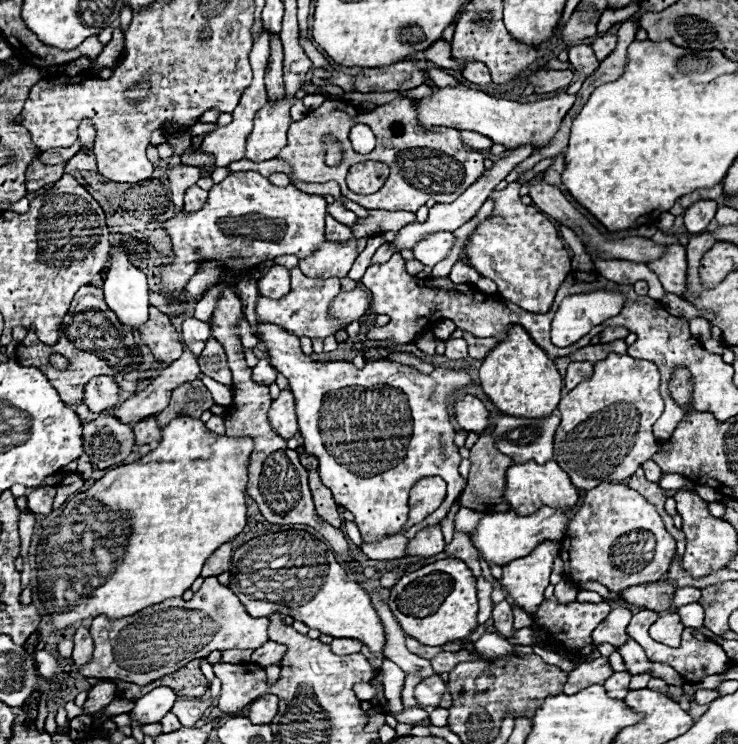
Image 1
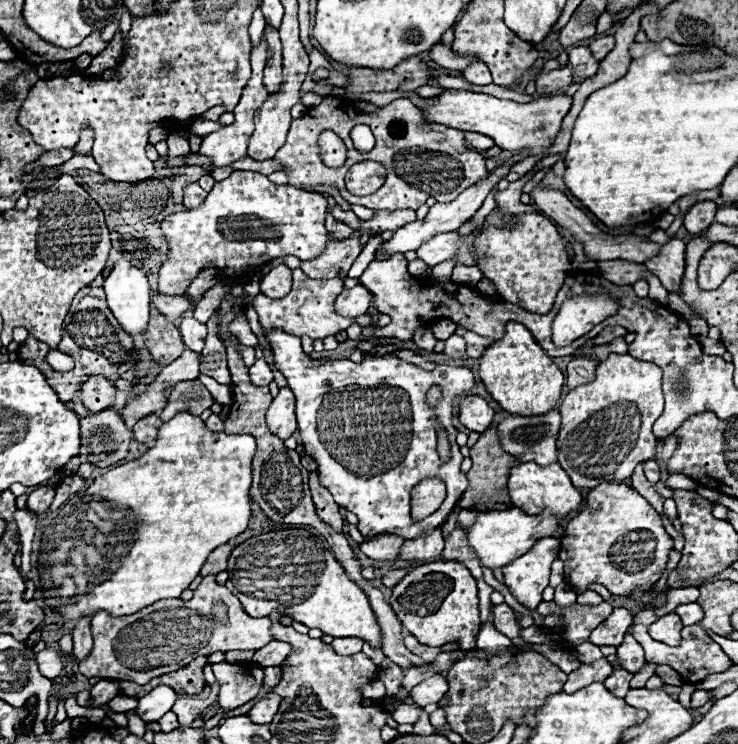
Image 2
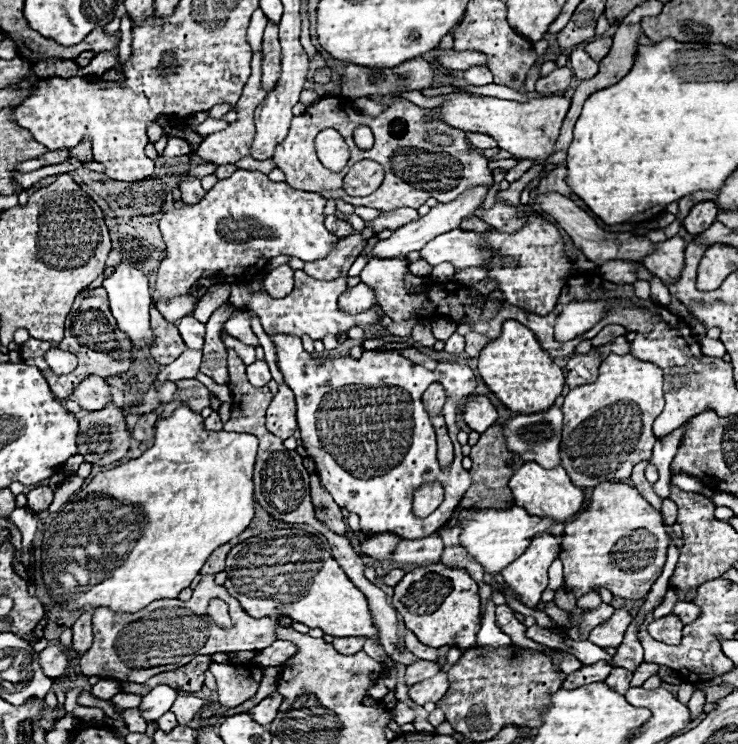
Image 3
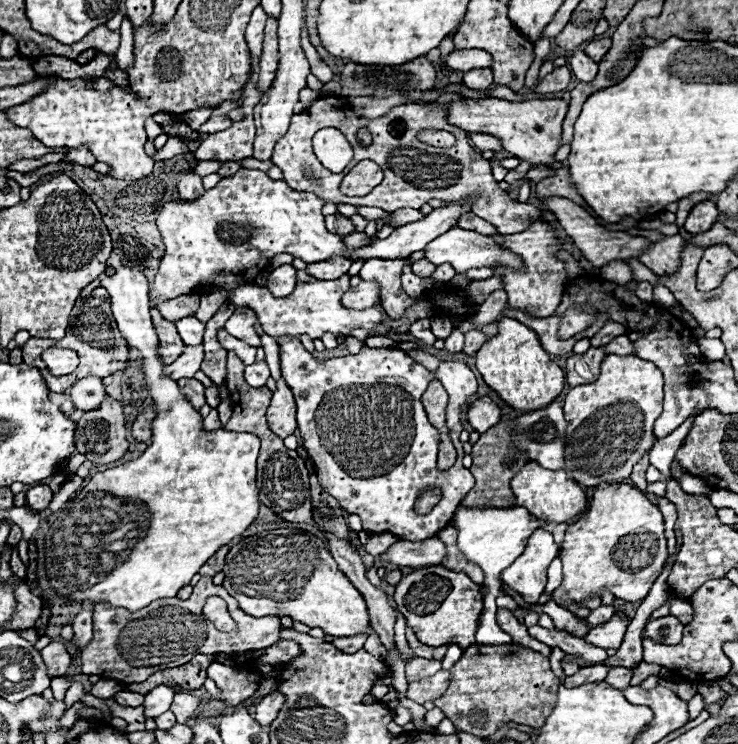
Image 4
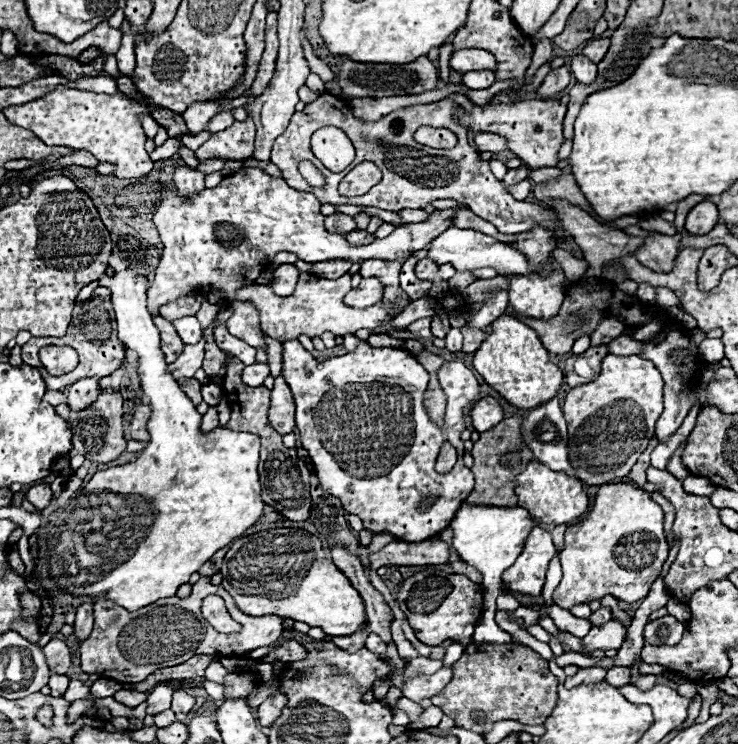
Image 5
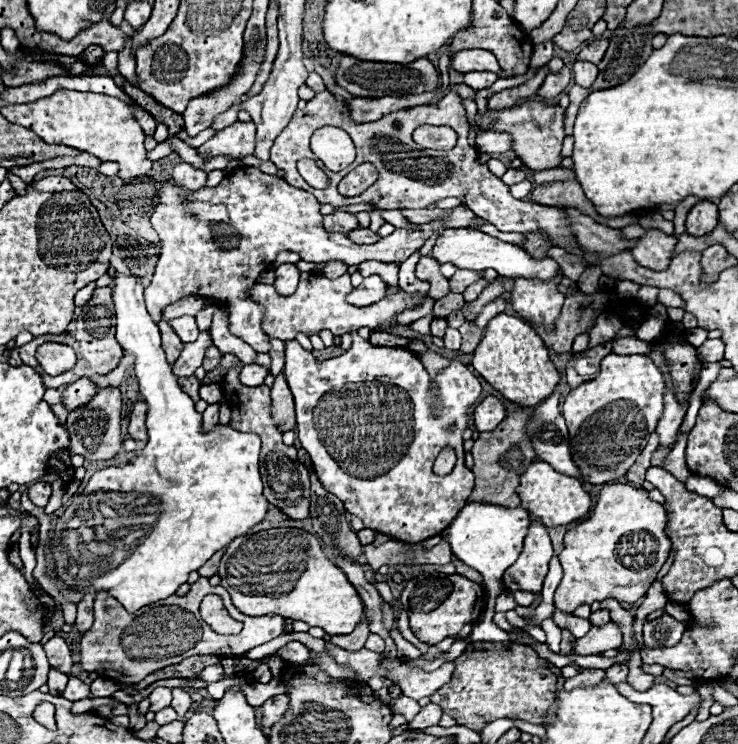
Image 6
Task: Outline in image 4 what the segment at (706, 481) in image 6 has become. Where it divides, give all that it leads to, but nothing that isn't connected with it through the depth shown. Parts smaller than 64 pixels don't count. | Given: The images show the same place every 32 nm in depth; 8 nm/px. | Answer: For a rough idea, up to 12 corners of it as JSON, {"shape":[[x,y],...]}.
{"shape":[[690,474],[674,478],[690,494],[708,494],[702,478]]}

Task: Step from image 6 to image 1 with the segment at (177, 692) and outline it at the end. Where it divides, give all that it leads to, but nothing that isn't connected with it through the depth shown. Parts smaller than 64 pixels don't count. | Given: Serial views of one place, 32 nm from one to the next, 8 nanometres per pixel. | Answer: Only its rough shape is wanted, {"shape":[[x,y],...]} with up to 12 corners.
{"shape":[[178,698],[172,714],[182,726],[196,726],[212,702]]}

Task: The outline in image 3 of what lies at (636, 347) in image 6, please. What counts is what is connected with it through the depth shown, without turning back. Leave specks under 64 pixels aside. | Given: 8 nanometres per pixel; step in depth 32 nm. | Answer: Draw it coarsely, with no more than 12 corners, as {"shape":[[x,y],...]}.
{"shape":[[624,336],[612,340],[598,350],[602,358],[612,354],[628,354],[630,344]]}

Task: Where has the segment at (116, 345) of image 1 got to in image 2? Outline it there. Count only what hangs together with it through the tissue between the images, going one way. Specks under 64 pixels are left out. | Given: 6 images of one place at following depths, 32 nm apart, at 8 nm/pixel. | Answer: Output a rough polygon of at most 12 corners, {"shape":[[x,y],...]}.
{"shape":[[82,288],[58,350],[76,360],[52,370],[32,334],[20,362],[40,368],[62,402],[94,374],[120,378],[134,348],[102,288]]}

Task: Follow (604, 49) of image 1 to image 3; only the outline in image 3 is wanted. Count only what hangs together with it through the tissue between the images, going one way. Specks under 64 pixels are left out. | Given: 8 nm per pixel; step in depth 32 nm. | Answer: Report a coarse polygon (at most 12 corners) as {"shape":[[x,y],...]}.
{"shape":[[600,38],[586,52],[600,62],[612,46],[612,38]]}

